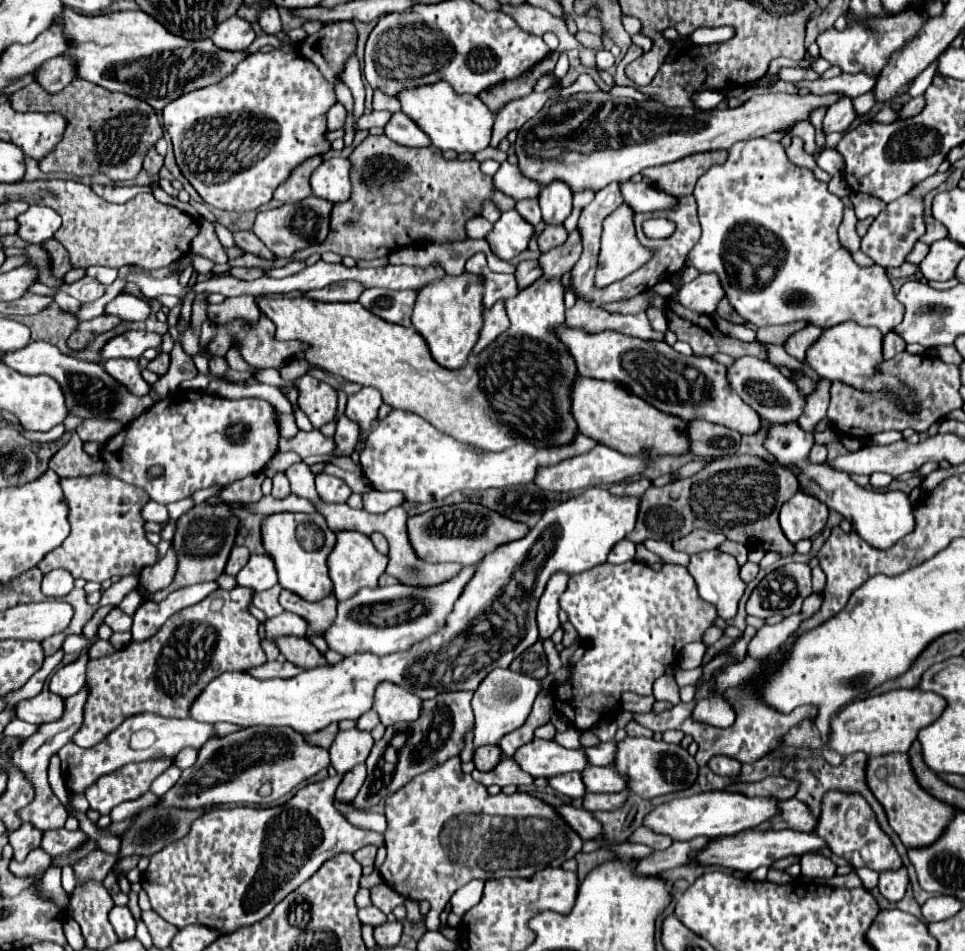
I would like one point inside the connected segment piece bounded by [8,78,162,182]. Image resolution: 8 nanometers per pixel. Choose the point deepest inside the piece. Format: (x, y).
(108, 133)

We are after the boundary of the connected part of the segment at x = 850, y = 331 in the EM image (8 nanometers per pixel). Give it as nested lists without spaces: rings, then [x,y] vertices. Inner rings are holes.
[[[844,322],[838,326],[832,326],[822,332],[820,340],[812,344],[812,348],[806,352],[806,364],[822,378],[834,382],[840,380],[860,392],[888,392],[898,398],[898,406],[902,406],[906,412],[916,414],[918,412],[918,402],[914,398],[914,390],[906,386],[902,380],[884,376],[878,372],[880,364],[884,362],[882,358],[882,334],[876,328],[864,328],[856,322]]]

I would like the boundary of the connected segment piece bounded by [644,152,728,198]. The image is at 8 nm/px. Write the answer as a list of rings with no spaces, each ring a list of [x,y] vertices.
[[[700,152],[696,156],[686,156],[684,160],[676,160],[664,168],[648,168],[644,176],[650,178],[654,186],[676,198],[690,196],[694,192],[696,180],[714,164],[724,162],[726,156],[728,152]]]

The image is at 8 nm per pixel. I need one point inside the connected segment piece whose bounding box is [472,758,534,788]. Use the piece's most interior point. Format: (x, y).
(507, 772)

